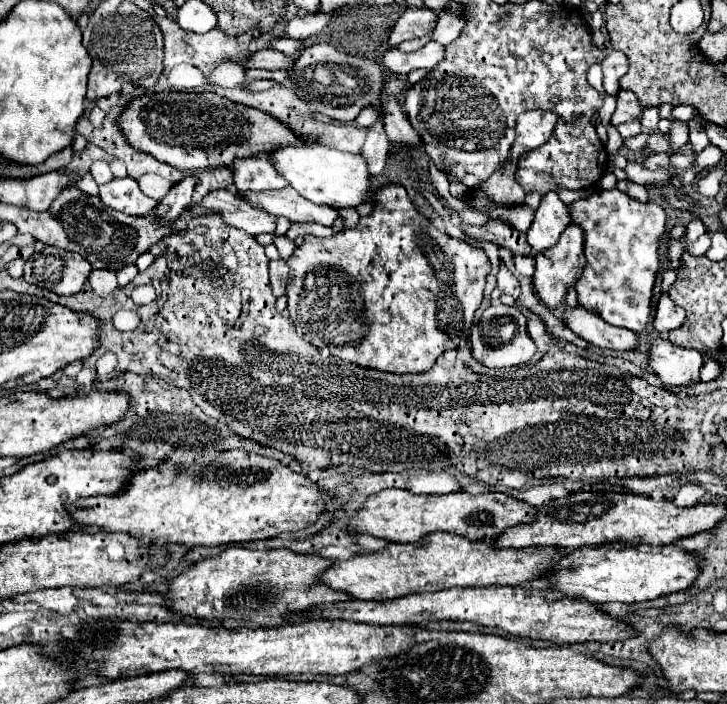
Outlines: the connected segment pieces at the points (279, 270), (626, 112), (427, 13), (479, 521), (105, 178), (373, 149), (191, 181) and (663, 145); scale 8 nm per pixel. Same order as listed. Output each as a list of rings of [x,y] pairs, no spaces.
[[[284,260],[272,262],[272,274],[270,274],[270,286],[272,286],[272,294],[278,298],[286,292],[286,282],[288,282],[288,266]]]
[[[620,90],[616,98],[616,112],[612,114],[612,122],[624,122],[624,118],[642,118],[644,106],[638,102],[634,92]]]
[[[406,8],[390,32],[388,46],[396,48],[404,40],[412,40],[412,38],[420,38],[422,34],[430,34],[436,22],[438,22],[438,16],[428,8],[420,8],[420,10]]]
[[[382,490],[366,500],[364,508],[358,510],[350,528],[360,534],[370,534],[376,538],[386,538],[390,542],[418,542],[434,532],[452,532],[470,540],[494,540],[506,528],[516,524],[530,524],[534,520],[536,508],[500,492],[484,492],[484,494],[414,494],[410,490]]]
[[[94,162],[92,168],[90,168],[90,172],[92,172],[92,176],[94,176],[94,180],[96,180],[98,184],[108,184],[108,182],[114,178],[112,172],[110,172],[108,162]]]
[[[378,118],[378,122],[370,128],[366,142],[360,150],[360,154],[366,158],[366,164],[368,164],[368,170],[370,170],[372,176],[382,174],[388,152],[390,152],[390,142],[388,142],[388,136],[384,132],[384,124]]]
[[[188,176],[184,180],[176,182],[170,188],[170,192],[160,200],[160,204],[156,206],[156,214],[158,214],[158,220],[162,224],[170,224],[170,222],[174,222],[174,220],[180,218],[182,210],[192,200],[192,192],[196,188],[196,182],[198,182],[196,176]]]
[[[656,132],[656,134],[650,134],[650,138],[648,138],[648,144],[646,144],[646,148],[644,148],[644,152],[642,152],[642,154],[668,152],[668,148],[670,148],[670,136]]]

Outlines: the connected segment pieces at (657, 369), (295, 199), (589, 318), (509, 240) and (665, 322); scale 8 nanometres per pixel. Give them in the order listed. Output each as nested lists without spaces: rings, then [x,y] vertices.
[[[654,338],[650,342],[648,368],[666,386],[690,386],[698,382],[700,368],[704,366],[698,350],[674,346],[668,338]]]
[[[290,186],[282,190],[270,190],[262,194],[240,194],[246,198],[246,202],[268,210],[268,214],[274,216],[286,216],[292,222],[316,222],[324,226],[332,226],[332,222],[338,218],[338,212],[330,206],[318,206],[306,198],[302,198],[296,190]]]
[[[580,304],[576,308],[570,308],[570,306],[564,308],[562,320],[574,334],[578,334],[580,338],[584,338],[586,342],[598,348],[632,350],[638,344],[638,336],[632,330],[610,326],[608,322],[602,322],[598,314],[586,310]]]
[[[488,220],[482,226],[460,222],[460,228],[470,238],[476,238],[482,242],[494,242],[514,254],[524,254],[524,256],[530,254],[530,244],[526,242],[526,234],[512,228],[506,220]]]
[[[662,294],[658,306],[656,306],[656,314],[654,314],[654,330],[666,334],[668,330],[676,330],[682,326],[684,322],[684,310],[682,306],[674,304],[672,298],[668,294]]]

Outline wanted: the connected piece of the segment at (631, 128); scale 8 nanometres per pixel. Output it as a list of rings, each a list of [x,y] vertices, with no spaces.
[[[632,120],[632,122],[626,122],[626,124],[618,124],[616,128],[618,128],[618,132],[620,132],[620,136],[622,136],[622,138],[636,136],[636,134],[640,134],[640,132],[642,132],[642,124],[640,124],[638,120]]]

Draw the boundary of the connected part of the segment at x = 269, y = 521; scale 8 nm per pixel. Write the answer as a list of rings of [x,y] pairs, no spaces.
[[[176,450],[156,468],[136,472],[126,490],[114,496],[80,498],[68,506],[68,512],[80,526],[100,526],[106,532],[128,532],[194,548],[268,540],[286,532],[292,534],[310,528],[326,510],[330,498],[332,494],[322,492],[308,476],[290,470],[290,466],[284,466],[276,458],[258,456],[246,450]]]

